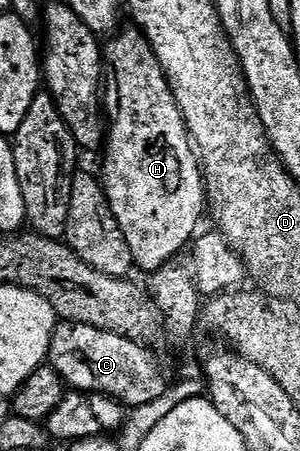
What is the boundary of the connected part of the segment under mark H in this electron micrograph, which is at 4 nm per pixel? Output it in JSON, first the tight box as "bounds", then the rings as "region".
{"bounds":[103,30,207,273],"region":[[[132,30],[114,34],[103,47],[103,111],[107,116],[103,182],[115,221],[131,245],[134,264],[152,273],[190,246],[201,214],[206,214],[207,200],[197,152],[167,77],[144,33]]]}

